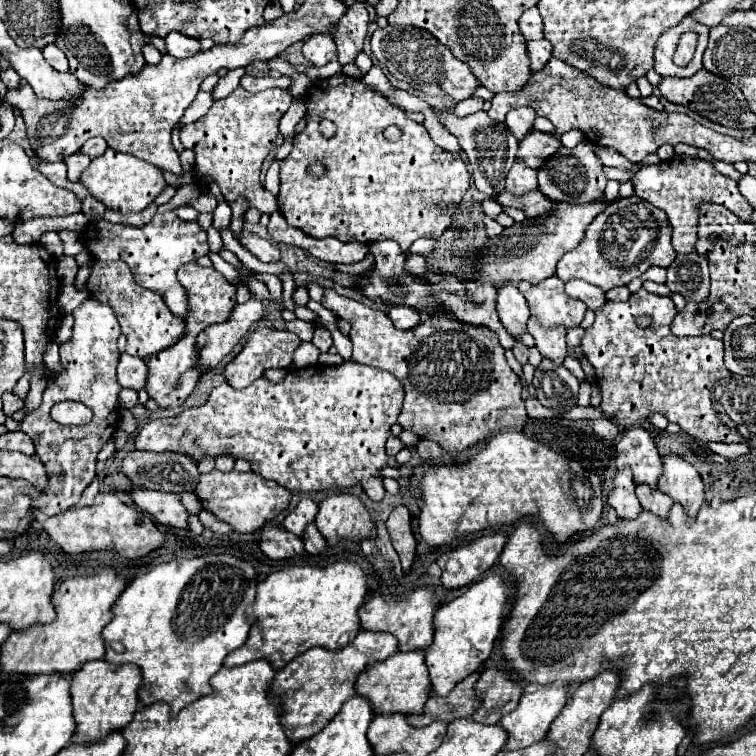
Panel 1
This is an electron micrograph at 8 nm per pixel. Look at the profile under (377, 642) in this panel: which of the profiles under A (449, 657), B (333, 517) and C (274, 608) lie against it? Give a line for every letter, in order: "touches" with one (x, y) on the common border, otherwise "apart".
A: apart
B: apart
C: touches (321, 647)

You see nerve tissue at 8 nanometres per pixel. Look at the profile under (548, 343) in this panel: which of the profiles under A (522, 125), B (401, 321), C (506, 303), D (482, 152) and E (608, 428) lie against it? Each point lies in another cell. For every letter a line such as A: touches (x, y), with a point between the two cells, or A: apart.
A: apart
B: apart
C: touches (527, 322)
D: apart
E: apart

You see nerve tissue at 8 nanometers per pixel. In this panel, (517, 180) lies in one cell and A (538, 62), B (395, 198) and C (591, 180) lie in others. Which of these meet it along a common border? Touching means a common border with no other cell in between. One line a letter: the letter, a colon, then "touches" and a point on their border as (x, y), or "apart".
A: apart
B: apart
C: touches (537, 178)

